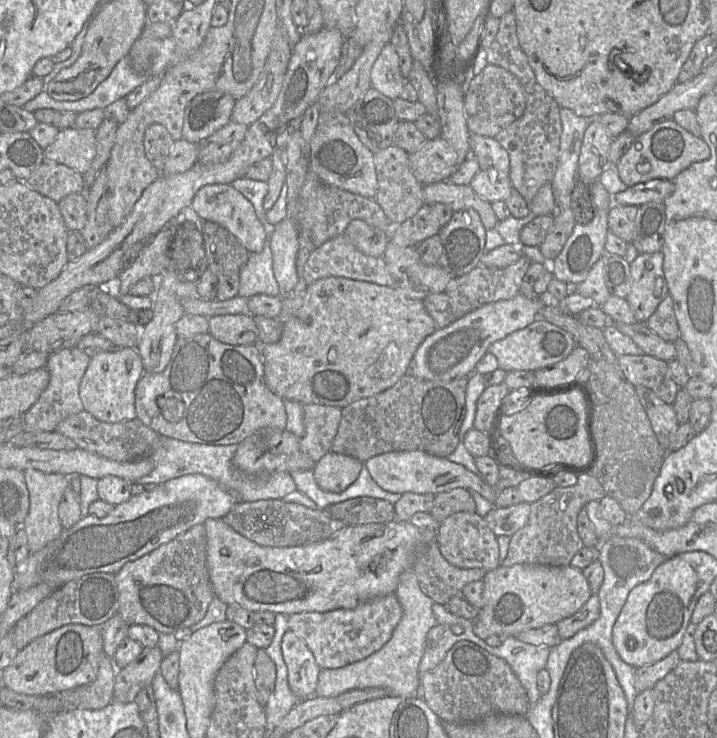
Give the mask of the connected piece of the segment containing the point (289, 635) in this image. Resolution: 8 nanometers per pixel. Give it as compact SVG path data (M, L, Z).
M291 630L283 635L281 648L288 671L288 684L291 691L299 700L315 696L321 668L311 650Z

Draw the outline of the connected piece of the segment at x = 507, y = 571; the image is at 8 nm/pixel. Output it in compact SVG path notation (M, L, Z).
M515 564L487 572L483 578L483 607L473 621L474 633L485 640L491 635L517 636L522 631L539 628L575 614L592 592L583 569L571 565L549 566Z

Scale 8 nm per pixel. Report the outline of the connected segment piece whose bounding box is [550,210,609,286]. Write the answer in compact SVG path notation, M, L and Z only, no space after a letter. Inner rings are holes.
M595 210L593 219L587 224L576 222L562 251L550 263L555 278L575 286L587 278L592 266L606 254L608 211Z

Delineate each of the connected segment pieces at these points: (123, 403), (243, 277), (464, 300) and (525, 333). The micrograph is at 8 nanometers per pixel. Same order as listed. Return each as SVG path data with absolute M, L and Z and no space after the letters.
M116 348L98 353L91 358L79 386L84 411L107 423L137 419L135 388L143 373L143 363L135 348Z
M268 235L263 250L259 253L250 253L247 263L240 271L239 282L237 296L250 298L256 294L267 294L281 297L279 285L273 272L272 252Z
M524 254L514 264L505 268L489 268L480 265L468 274L453 278L447 285L445 293L449 297L452 314L459 319L467 313L491 302L507 300L521 292L524 276L532 262Z
M538 317L527 327L514 331L504 339L492 343L488 352L497 358L499 368L507 372L514 370L536 371L564 360L576 346L577 344L569 332Z

